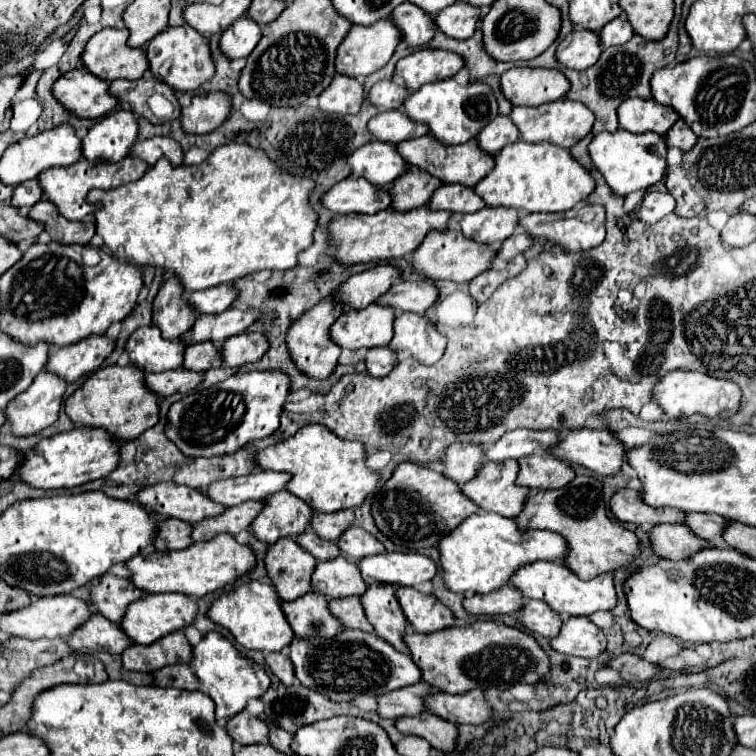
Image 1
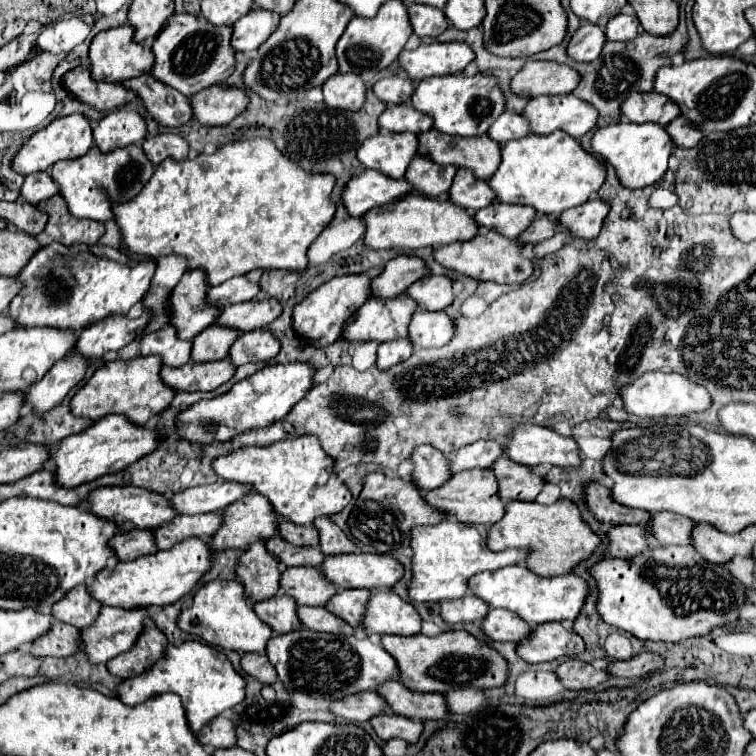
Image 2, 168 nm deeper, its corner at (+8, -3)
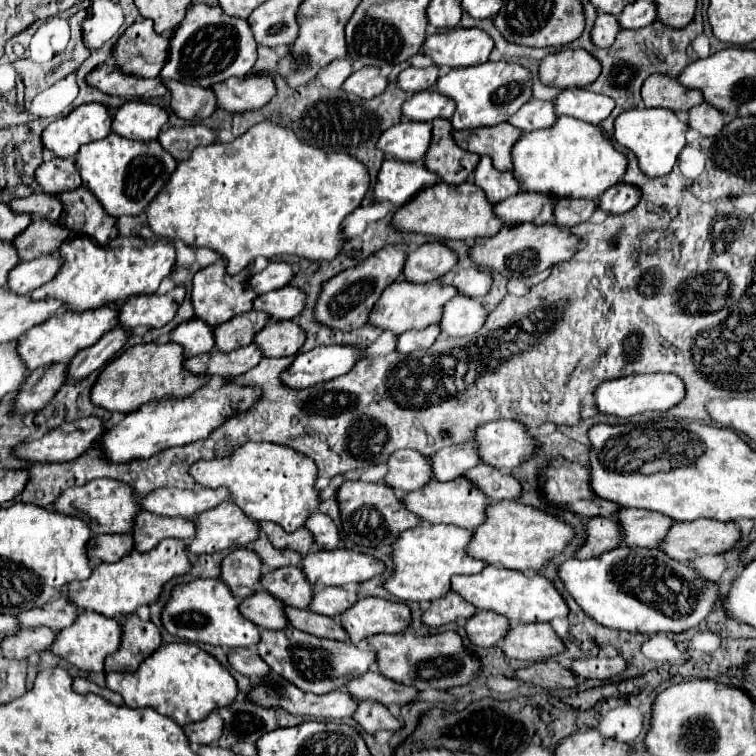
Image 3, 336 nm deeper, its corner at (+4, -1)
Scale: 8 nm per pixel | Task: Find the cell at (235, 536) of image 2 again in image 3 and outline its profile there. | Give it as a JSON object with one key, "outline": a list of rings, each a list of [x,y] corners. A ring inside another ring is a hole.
{"outline":[[[221,502],[217,504],[217,508],[205,510],[201,512],[197,518],[193,518],[193,524],[197,524],[197,532],[193,536],[191,542],[187,542],[187,552],[189,554],[213,554],[213,552],[221,552],[227,548],[241,548],[251,544],[253,540],[259,538],[259,528],[257,522],[249,520],[241,508],[237,508],[233,502]]]}

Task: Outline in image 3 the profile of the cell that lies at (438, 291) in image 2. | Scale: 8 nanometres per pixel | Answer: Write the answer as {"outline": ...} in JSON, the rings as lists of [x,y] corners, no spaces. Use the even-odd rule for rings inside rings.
{"outline":[[[473,266],[473,268],[453,268],[441,278],[441,282],[455,286],[459,294],[465,294],[469,298],[483,298],[491,288],[493,278],[489,270]]]}

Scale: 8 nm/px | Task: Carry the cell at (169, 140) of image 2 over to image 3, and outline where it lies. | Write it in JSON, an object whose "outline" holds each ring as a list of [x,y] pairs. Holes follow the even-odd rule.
{"outline":[[[189,124],[181,128],[167,128],[159,134],[161,146],[175,158],[187,160],[197,146],[207,146],[217,140],[217,134],[205,124]]]}

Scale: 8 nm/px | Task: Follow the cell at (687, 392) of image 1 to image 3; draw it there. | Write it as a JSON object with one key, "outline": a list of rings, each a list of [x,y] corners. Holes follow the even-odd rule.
{"outline":[[[635,374],[625,378],[615,378],[601,382],[595,392],[595,406],[601,414],[615,414],[619,418],[629,418],[649,410],[669,410],[679,404],[685,396],[683,382],[675,374]]]}

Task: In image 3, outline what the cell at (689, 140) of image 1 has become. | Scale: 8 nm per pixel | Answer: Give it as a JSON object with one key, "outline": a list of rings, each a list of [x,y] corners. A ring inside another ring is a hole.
{"outline":[[[703,102],[689,110],[689,126],[701,132],[701,136],[713,136],[725,126],[725,116],[721,110]]]}

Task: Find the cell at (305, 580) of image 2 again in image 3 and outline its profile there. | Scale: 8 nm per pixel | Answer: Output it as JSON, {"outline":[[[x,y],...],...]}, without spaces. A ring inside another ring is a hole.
{"outline":[[[283,566],[277,570],[269,570],[261,576],[259,584],[285,606],[293,608],[307,608],[313,596],[311,584],[305,580],[305,574],[299,566]]]}

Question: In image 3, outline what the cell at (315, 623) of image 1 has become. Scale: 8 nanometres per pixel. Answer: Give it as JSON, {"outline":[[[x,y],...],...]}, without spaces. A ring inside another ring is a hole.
{"outline":[[[257,588],[253,596],[241,600],[239,610],[247,620],[251,620],[259,628],[281,630],[289,624],[283,612],[283,602],[273,596],[267,596],[267,592],[261,588]]]}

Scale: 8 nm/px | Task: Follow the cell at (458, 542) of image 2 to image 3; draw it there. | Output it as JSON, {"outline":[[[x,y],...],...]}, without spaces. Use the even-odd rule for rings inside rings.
{"outline":[[[417,524],[405,530],[391,546],[393,572],[383,582],[383,588],[401,602],[431,602],[449,592],[449,578],[455,574],[477,574],[485,568],[481,560],[467,556],[465,546],[471,532],[449,524]]]}

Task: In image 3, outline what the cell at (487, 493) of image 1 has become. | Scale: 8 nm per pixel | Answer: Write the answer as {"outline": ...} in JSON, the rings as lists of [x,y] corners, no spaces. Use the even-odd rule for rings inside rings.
{"outline":[[[463,476],[451,480],[451,482],[437,482],[431,480],[429,484],[425,484],[425,488],[417,490],[417,492],[407,492],[401,496],[401,502],[405,504],[405,508],[413,514],[417,514],[421,520],[431,522],[431,524],[455,524],[459,528],[465,530],[475,530],[477,524],[485,522],[485,506],[489,502],[489,498],[477,490],[475,486],[471,486]]]}

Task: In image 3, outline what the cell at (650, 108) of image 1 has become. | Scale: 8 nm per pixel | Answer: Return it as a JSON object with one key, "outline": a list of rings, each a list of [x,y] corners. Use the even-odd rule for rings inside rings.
{"outline":[[[665,74],[649,76],[641,88],[641,96],[645,106],[669,108],[673,112],[687,112],[705,100],[697,88],[685,88],[677,78]]]}

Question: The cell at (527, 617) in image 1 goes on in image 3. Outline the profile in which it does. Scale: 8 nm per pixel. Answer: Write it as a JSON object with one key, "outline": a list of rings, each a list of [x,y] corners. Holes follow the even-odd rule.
{"outline":[[[487,610],[475,612],[465,624],[469,642],[475,646],[481,646],[481,648],[499,644],[507,630],[509,630],[509,622],[505,622],[505,616],[499,616],[495,612],[487,612]]]}

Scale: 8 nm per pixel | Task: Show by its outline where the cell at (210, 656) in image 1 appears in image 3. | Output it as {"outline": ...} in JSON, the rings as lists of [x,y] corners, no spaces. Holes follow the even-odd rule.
{"outline":[[[191,642],[163,644],[161,648],[157,648],[157,652],[153,652],[153,656],[147,656],[143,660],[143,664],[137,668],[137,672],[129,672],[129,674],[109,672],[109,674],[105,674],[105,682],[107,682],[109,690],[123,696],[123,700],[129,708],[153,708],[159,714],[173,718],[181,726],[203,720],[209,712],[231,704],[237,694],[237,682],[229,674],[229,670],[225,670],[211,654],[203,652],[199,646],[195,646]]]}

